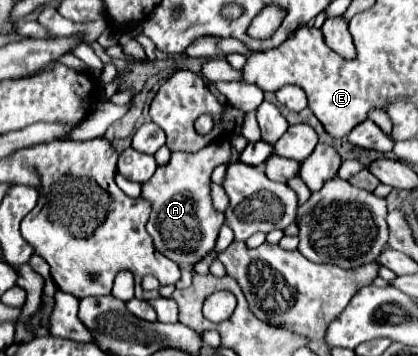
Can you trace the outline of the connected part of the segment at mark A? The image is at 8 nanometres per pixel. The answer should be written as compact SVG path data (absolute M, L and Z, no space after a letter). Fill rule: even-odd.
M217 141L205 149L199 149L197 153L179 151L171 155L167 165L157 167L153 177L143 183L141 195L153 205L147 221L147 233L153 237L157 251L181 267L193 267L215 249L217 233L223 225L223 213L215 211L211 205L209 181L211 171L221 163L229 163L229 157L229 141Z

